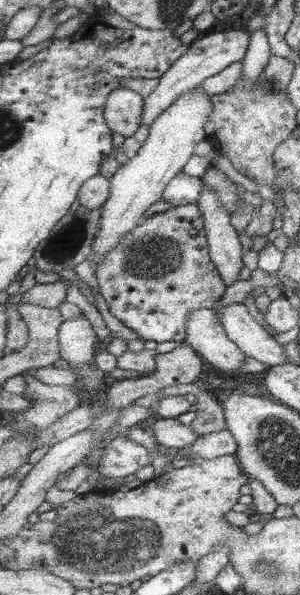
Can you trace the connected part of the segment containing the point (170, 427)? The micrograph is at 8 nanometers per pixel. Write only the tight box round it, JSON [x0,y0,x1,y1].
[144,418,202,451]

